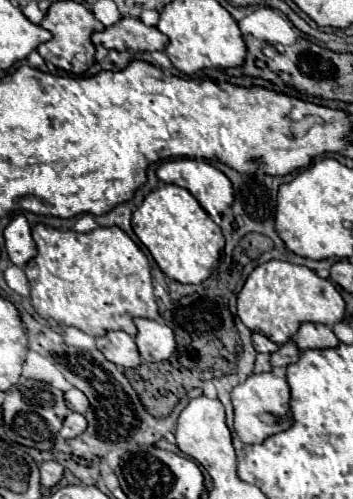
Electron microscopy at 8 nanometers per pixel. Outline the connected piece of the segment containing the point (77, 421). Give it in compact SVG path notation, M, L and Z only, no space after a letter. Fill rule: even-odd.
M70 413L66 419L64 419L64 425L60 429L60 435L64 439L72 439L72 437L78 437L84 429L86 429L86 419L80 415L80 413Z

